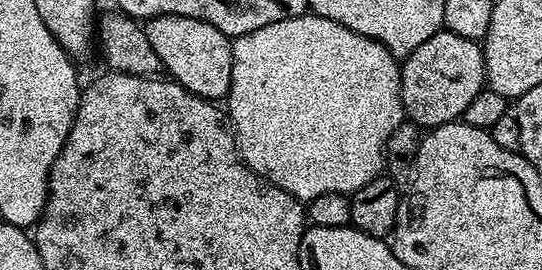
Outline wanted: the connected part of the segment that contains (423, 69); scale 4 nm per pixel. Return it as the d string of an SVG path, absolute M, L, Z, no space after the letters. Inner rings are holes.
M444 28L431 36L431 40L423 40L419 48L405 57L400 67L401 103L405 117L420 128L458 121L464 115L467 104L471 104L471 100L475 100L475 96L479 96L479 92L487 86L482 43L455 36L455 32Z

